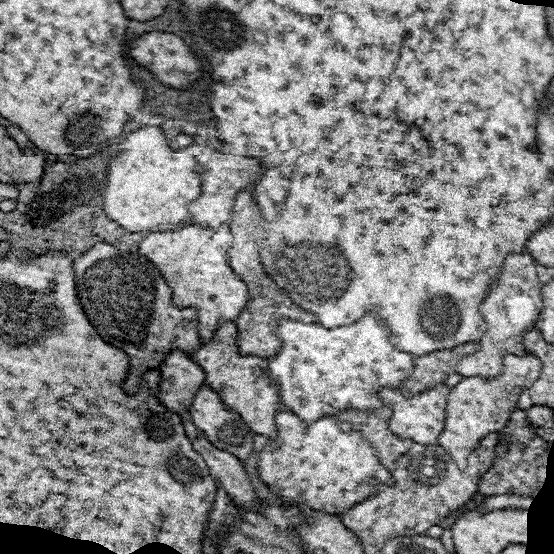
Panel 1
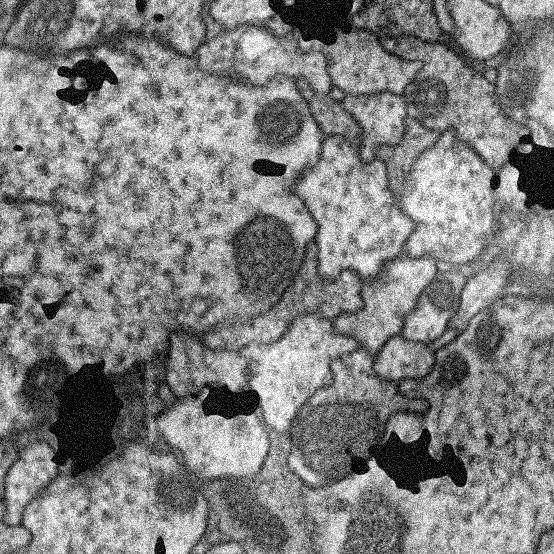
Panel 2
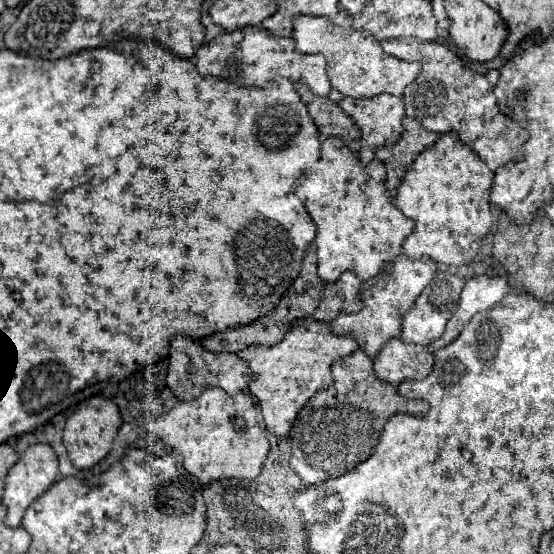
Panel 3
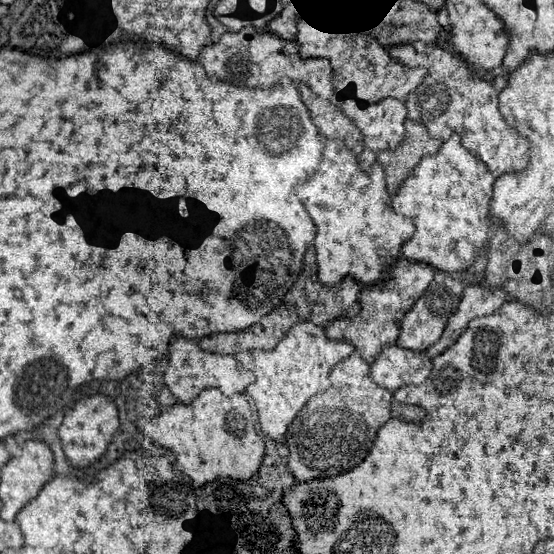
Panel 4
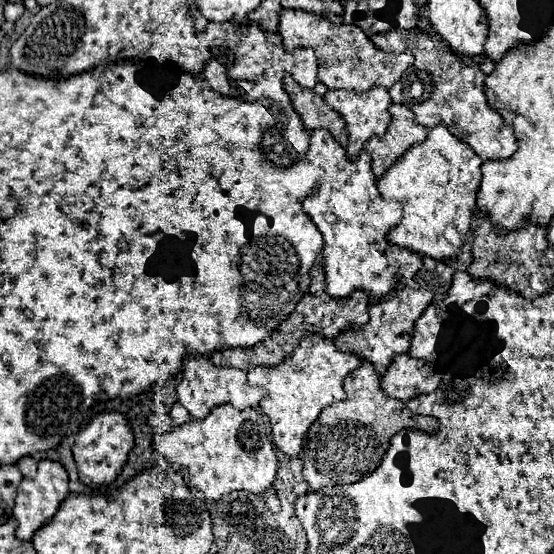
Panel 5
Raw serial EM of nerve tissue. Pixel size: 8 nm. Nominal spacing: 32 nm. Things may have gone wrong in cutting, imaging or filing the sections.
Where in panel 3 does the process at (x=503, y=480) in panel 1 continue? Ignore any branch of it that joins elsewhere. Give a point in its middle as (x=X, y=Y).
(x=393, y=14)

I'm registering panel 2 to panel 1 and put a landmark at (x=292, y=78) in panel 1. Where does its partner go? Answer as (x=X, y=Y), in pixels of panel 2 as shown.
(x=77, y=299)

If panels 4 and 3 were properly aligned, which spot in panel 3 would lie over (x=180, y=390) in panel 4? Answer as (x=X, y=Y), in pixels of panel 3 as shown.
(x=183, y=392)

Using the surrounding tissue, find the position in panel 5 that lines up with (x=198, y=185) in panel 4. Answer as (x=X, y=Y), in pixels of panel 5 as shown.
(x=206, y=198)

